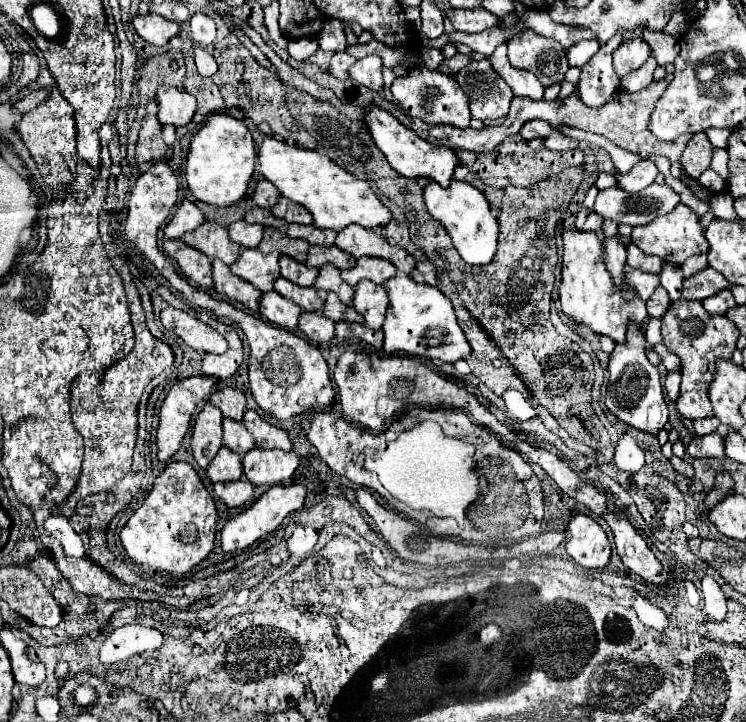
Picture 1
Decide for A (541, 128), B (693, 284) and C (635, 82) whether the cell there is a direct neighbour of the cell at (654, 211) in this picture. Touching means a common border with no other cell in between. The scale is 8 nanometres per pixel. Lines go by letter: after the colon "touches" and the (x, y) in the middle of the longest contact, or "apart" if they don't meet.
A: apart
B: apart
C: apart

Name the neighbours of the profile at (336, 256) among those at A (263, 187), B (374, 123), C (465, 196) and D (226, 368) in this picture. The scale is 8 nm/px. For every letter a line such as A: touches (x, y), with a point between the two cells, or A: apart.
A: apart
B: apart
C: apart
D: apart

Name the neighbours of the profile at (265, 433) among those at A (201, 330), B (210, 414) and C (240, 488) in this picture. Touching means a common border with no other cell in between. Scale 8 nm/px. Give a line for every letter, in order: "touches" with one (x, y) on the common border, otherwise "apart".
A: apart
B: apart
C: apart

